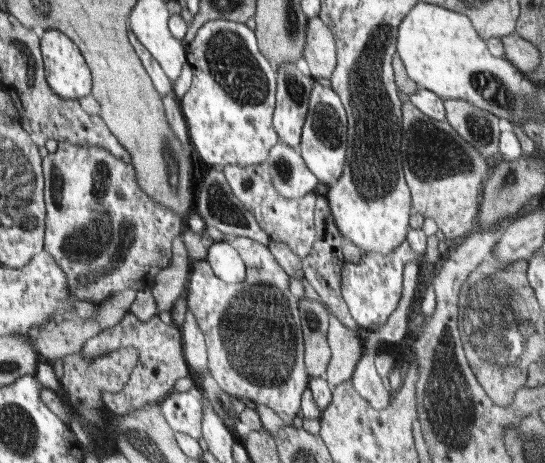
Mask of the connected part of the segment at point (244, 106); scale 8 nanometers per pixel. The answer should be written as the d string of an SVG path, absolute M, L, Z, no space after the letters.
M225 20L206 21L187 45L187 61L192 65L192 84L180 99L180 106L187 119L193 147L199 157L211 166L239 165L248 167L264 165L277 143L275 128L275 73L267 58L259 53L255 33L245 22Z

